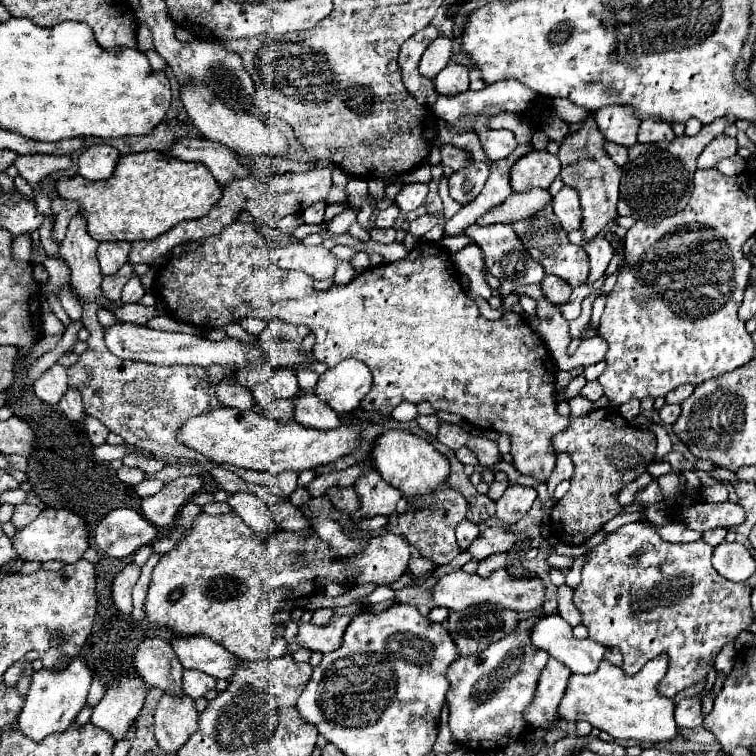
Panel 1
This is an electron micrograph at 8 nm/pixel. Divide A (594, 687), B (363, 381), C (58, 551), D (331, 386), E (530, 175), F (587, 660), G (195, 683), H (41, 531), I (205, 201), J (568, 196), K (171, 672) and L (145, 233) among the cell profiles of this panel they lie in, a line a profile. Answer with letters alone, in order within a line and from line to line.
A
B D
C H
E
F
G
I L
J
K

